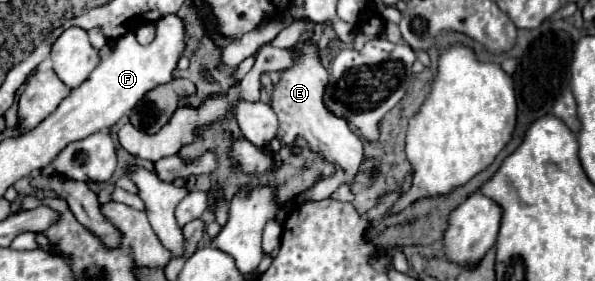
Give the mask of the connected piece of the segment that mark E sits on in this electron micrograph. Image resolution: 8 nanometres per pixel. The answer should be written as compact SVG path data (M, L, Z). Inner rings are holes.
M303 31L301 33L299 41L295 43L295 49L299 51L297 57L293 59L293 63L287 69L283 69L283 73L279 77L279 83L273 85L273 91L271 91L271 109L275 111L275 115L279 119L279 129L277 129L275 139L281 143L281 147L293 145L295 141L299 143L303 139L305 145L311 151L319 153L325 161L331 161L335 165L337 173L333 175L333 179L321 181L313 189L309 189L301 197L297 197L295 207L299 207L305 201L325 199L339 185L353 181L353 177L357 173L357 167L363 161L361 139L351 131L351 127L347 125L345 119L335 117L331 111L325 109L325 105L321 101L325 85L327 85L327 79L329 79L329 73L323 67L323 63L319 59L319 47L317 47L317 43L311 41L311 37L313 37L313 31Z

